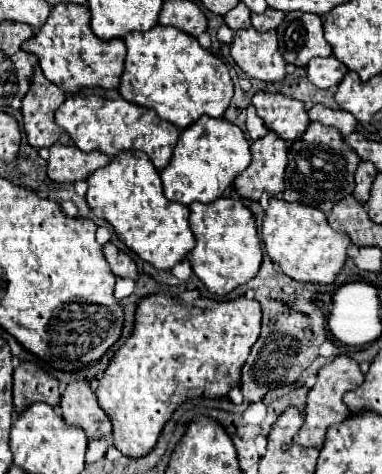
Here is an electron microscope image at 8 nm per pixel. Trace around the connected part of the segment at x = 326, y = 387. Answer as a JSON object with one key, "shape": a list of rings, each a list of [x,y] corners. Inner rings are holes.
{"shape":[[[337,356],[331,364],[323,366],[317,374],[317,384],[309,390],[307,396],[307,406],[305,406],[305,422],[301,426],[301,430],[295,434],[293,442],[299,446],[313,446],[313,448],[321,448],[325,442],[325,432],[331,424],[339,424],[349,416],[347,406],[343,404],[343,394],[349,390],[355,390],[359,384],[363,382],[363,374],[359,372],[359,364],[355,360],[351,360],[349,356]]]}

